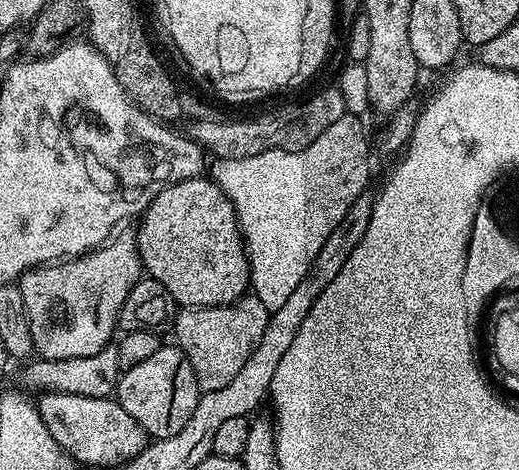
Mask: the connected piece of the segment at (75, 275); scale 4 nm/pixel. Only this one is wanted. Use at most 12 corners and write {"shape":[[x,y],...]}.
{"shape":[[132,237],[21,275],[41,358],[110,345],[143,277]]}

